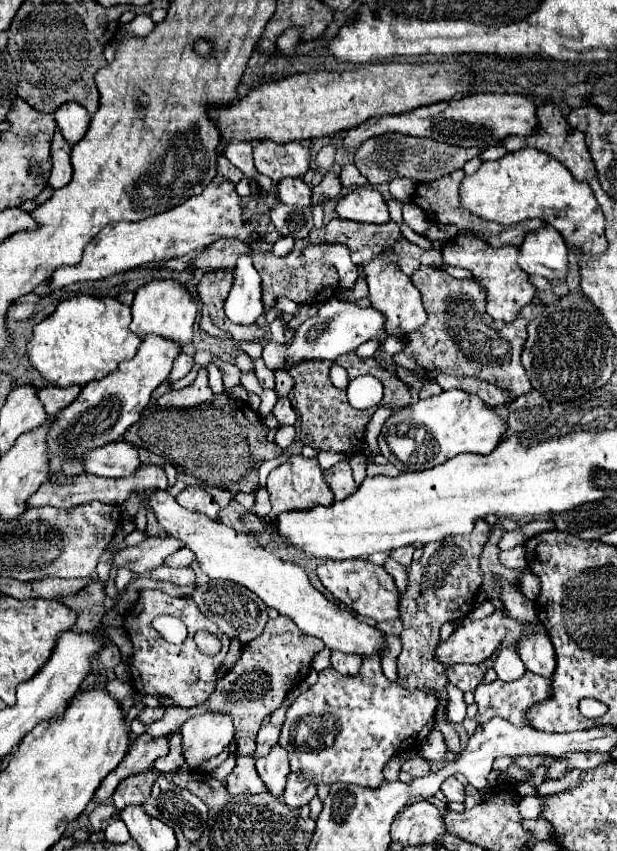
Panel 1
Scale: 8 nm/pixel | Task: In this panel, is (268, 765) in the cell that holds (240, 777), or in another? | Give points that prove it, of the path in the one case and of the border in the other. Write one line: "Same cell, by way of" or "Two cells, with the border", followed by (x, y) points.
Two cells, with the border (255, 758), (255, 766), (258, 775), (260, 776), (260, 779), (262, 779), (262, 781), (266, 784), (267, 792)

